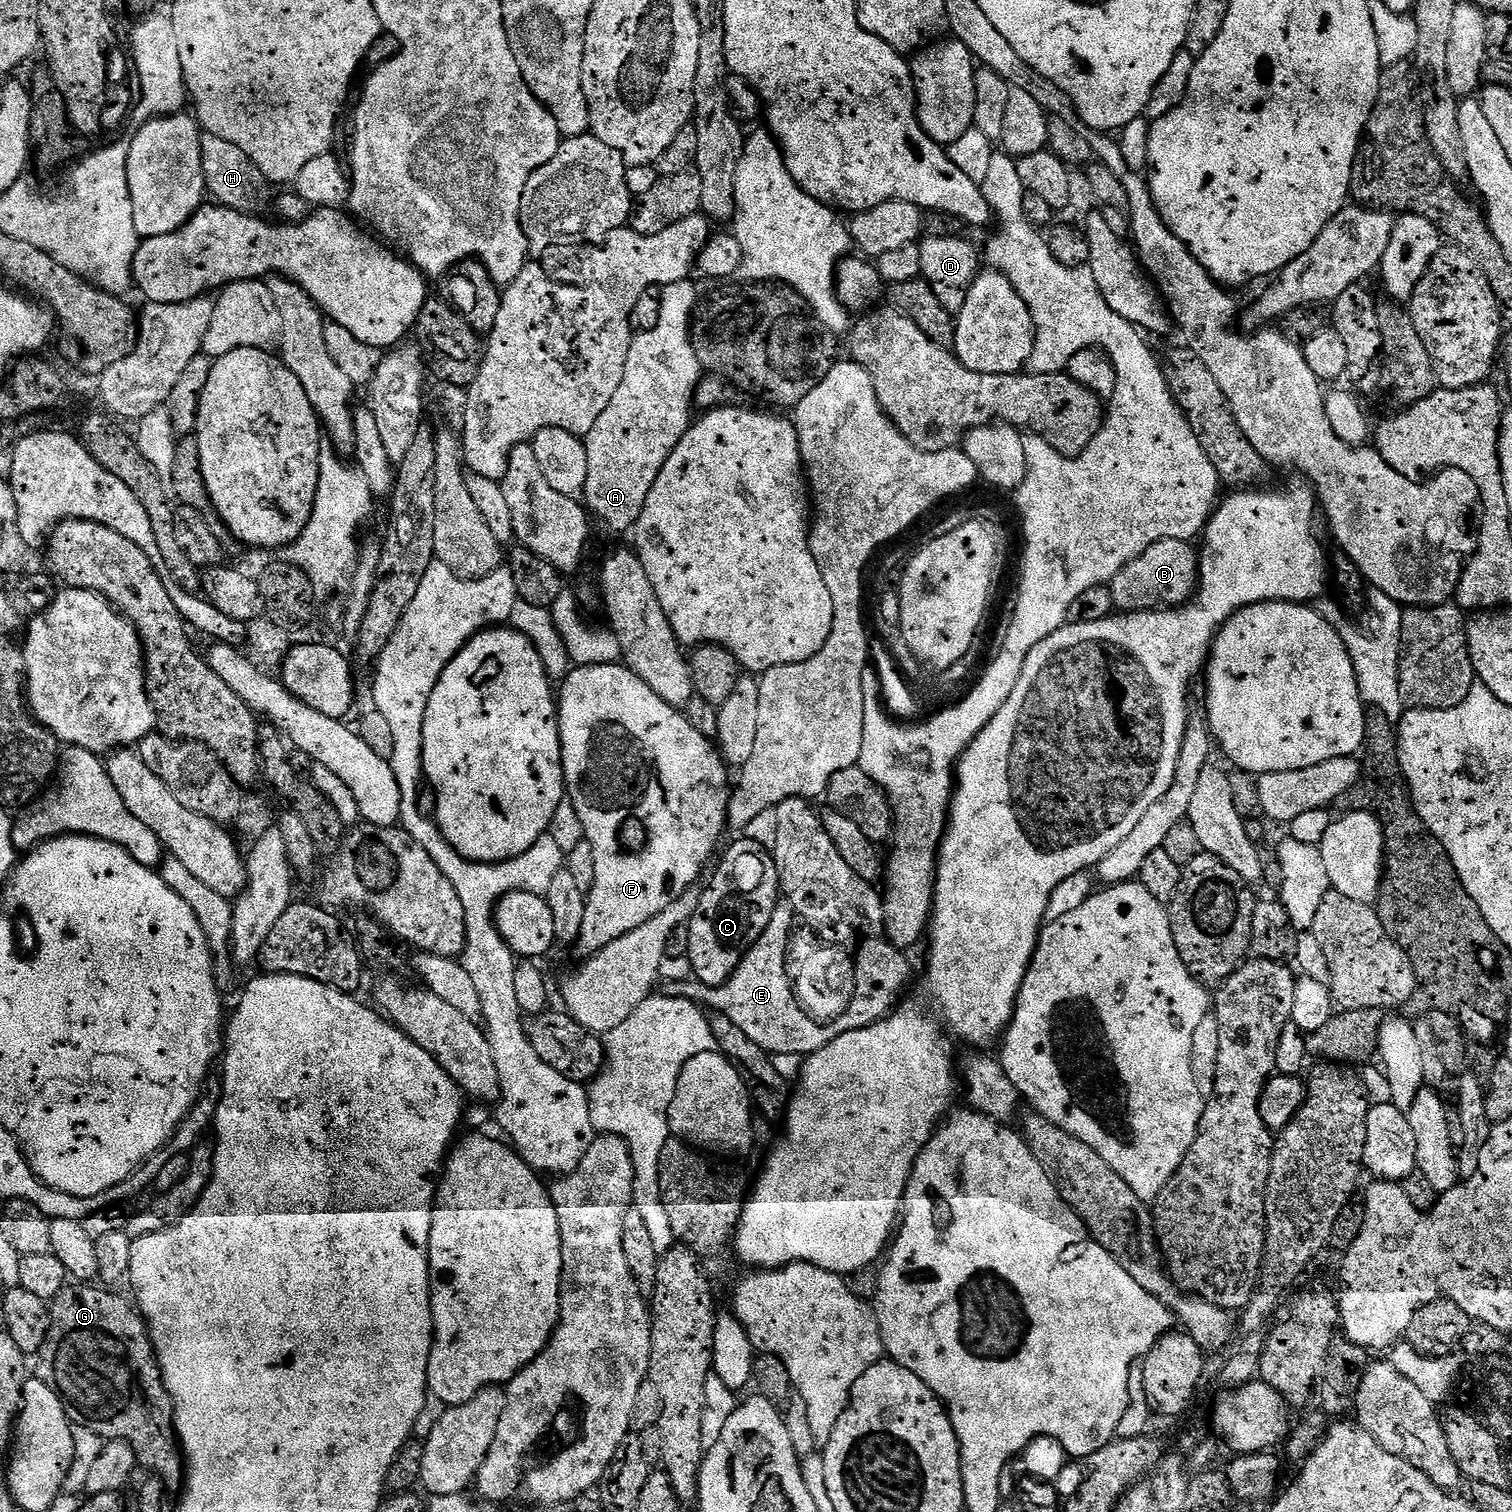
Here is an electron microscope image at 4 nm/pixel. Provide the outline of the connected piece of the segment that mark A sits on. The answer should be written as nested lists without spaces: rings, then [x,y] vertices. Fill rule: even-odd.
[[[687,279],[663,285],[658,326],[631,337],[622,386],[618,386],[610,406],[602,410],[598,422],[583,437],[586,463],[590,465],[583,503],[597,521],[600,519],[616,532],[631,533],[635,529],[650,486],[654,486],[662,466],[666,466],[666,458],[670,458],[694,420],[694,393],[700,385],[702,369],[692,349],[692,317],[698,303],[692,283]]]

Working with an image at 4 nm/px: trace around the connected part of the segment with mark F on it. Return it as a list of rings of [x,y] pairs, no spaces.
[[[623,663],[603,664],[602,666],[576,666],[569,671],[568,677],[558,688],[558,719],[560,721],[560,749],[564,763],[564,786],[567,799],[572,800],[574,809],[584,827],[584,839],[594,850],[594,886],[587,892],[585,902],[585,917],[582,921],[581,934],[578,939],[581,957],[589,958],[601,952],[610,942],[630,934],[630,930],[638,930],[642,922],[650,922],[670,903],[668,883],[672,880],[673,893],[683,894],[693,887],[692,884],[704,872],[712,851],[720,844],[724,832],[728,828],[728,801],[732,799],[732,788],[728,784],[729,765],[724,763],[717,745],[708,740],[684,717],[679,708],[672,708],[638,674],[625,668]]]

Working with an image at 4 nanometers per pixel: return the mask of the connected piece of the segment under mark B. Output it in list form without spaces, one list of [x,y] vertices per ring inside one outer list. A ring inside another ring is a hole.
[[[1159,540],[1150,550],[1142,550],[1138,558],[1126,562],[1110,585],[1113,609],[1127,614],[1187,605],[1198,587],[1198,552],[1192,547],[1186,540]]]

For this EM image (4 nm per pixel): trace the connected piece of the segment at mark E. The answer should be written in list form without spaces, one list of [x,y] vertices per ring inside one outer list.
[[[786,902],[777,904],[774,918],[770,918],[770,926],[766,926],[758,942],[754,942],[752,949],[742,958],[732,977],[722,986],[700,990],[694,1000],[705,1009],[712,1008],[708,1010],[730,1018],[730,1022],[734,1022],[734,1026],[738,1026],[738,1030],[742,1030],[742,1034],[750,1038],[750,1042],[762,1046],[762,1050],[769,1054],[800,1055],[807,1058],[834,1042],[834,1038],[850,1030],[869,1028],[876,1021],[883,1020],[905,995],[904,987],[912,976],[912,964],[904,957],[907,955],[901,949],[889,944],[887,939],[879,935],[861,939],[858,950],[860,988],[854,1005],[855,1014],[835,1028],[813,1027],[809,1020],[800,1016],[800,1012],[796,1012],[796,1004],[792,1004],[792,996],[788,996],[788,984],[784,984],[784,948],[786,942],[790,942],[793,927],[794,913],[791,906]]]

